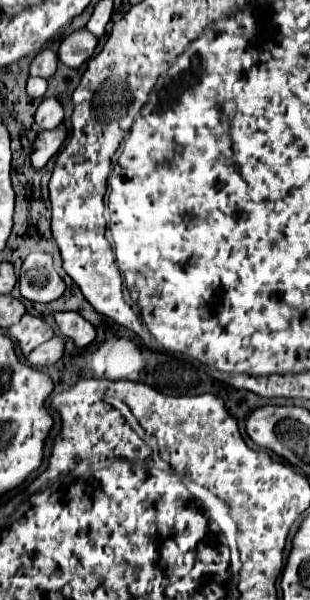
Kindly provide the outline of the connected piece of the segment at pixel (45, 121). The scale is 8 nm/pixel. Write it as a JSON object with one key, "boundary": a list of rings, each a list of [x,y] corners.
{"boundary":[[[44,98],[44,100],[38,104],[36,124],[38,124],[40,128],[58,126],[62,120],[64,120],[64,110],[62,110],[62,104],[60,104],[56,98]]]}

